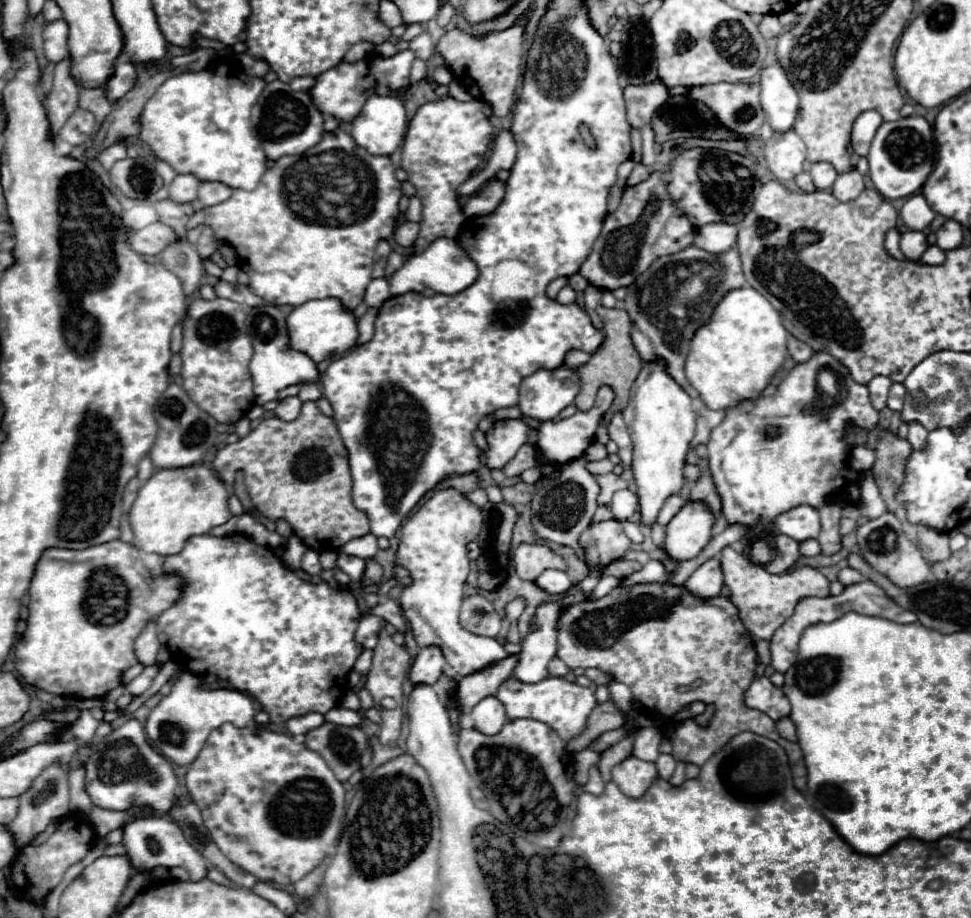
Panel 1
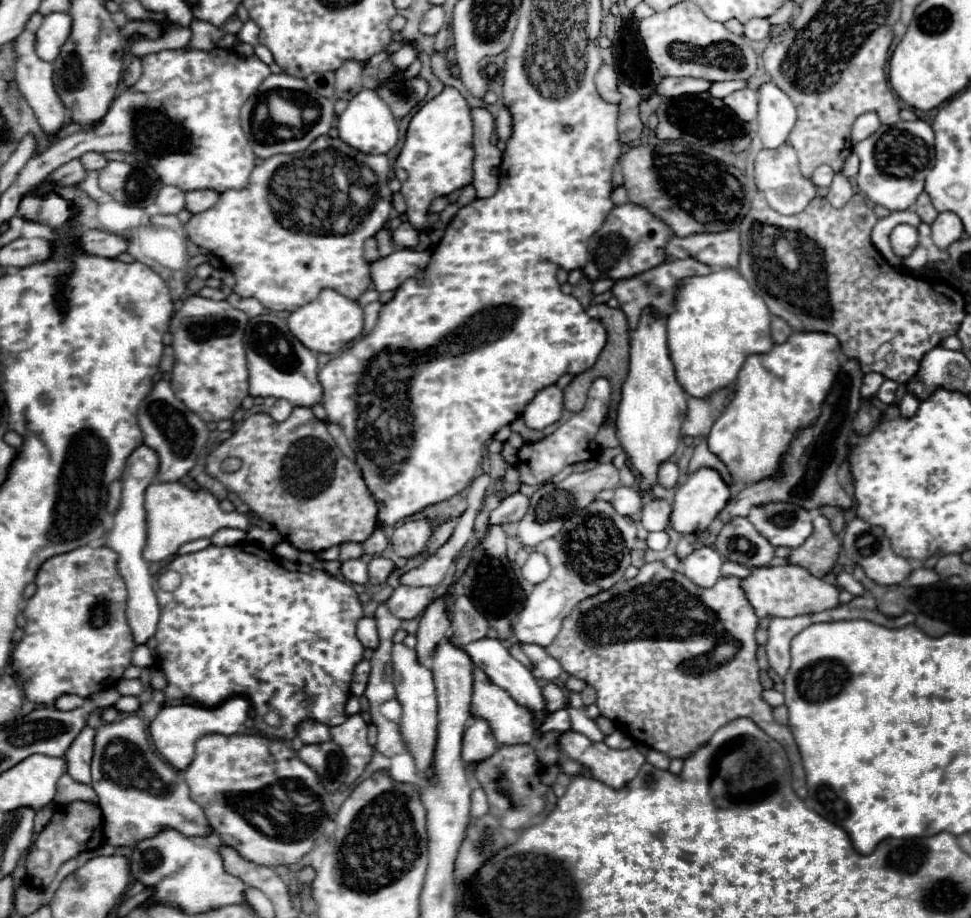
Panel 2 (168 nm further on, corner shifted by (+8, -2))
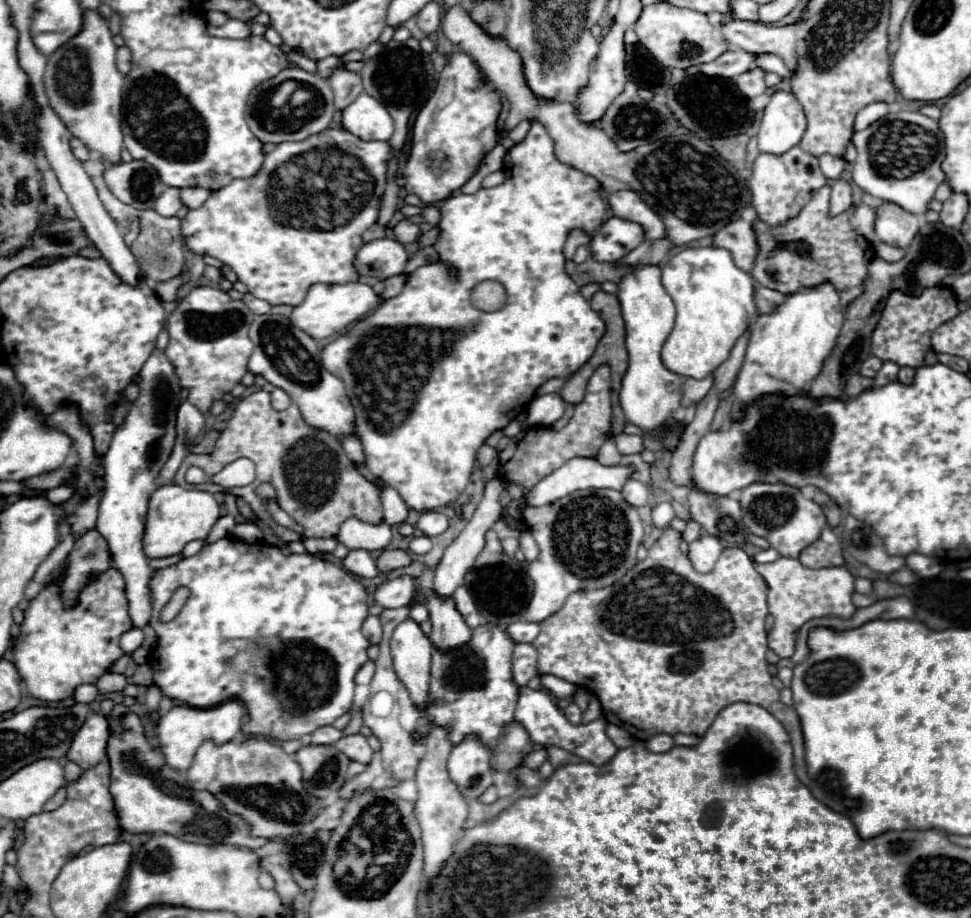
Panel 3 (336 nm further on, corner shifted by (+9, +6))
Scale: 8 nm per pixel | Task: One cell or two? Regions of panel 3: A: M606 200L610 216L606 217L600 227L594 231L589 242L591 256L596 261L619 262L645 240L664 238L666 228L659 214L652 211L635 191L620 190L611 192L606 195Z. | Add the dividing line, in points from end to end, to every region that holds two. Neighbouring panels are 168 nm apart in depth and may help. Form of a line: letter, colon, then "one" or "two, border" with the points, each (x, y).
A: two, border (610, 215), (636, 222), (642, 229), (645, 239)

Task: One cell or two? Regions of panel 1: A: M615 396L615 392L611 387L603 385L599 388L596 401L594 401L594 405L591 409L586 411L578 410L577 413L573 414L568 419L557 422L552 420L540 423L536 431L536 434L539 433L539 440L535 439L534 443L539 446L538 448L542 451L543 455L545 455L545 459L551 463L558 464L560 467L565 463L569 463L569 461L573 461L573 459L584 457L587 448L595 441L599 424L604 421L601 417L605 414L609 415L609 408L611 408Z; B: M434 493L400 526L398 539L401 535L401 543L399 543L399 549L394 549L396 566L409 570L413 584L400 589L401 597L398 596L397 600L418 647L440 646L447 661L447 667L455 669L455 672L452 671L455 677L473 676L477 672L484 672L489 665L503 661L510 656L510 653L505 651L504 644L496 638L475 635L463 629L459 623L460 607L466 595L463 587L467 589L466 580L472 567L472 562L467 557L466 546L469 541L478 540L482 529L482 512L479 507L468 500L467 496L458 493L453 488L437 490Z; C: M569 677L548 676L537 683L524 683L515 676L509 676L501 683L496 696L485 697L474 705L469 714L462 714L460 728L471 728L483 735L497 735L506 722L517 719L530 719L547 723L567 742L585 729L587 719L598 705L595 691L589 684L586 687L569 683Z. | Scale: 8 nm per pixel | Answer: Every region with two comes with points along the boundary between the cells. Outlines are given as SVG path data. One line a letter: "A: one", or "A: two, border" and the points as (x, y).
A: one
B: one
C: two, border (496, 696), (504, 707), (505, 717), (508, 720)

